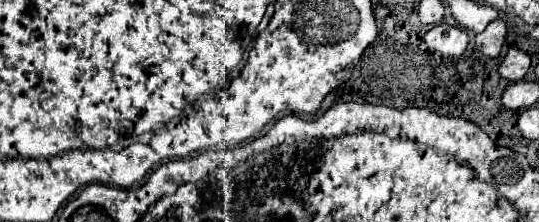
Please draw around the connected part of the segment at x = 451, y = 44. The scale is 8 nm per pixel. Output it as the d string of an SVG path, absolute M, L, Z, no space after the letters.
M439 23L425 33L423 41L427 43L429 49L439 51L441 55L459 57L467 47L469 37L461 27L451 27L447 23Z

